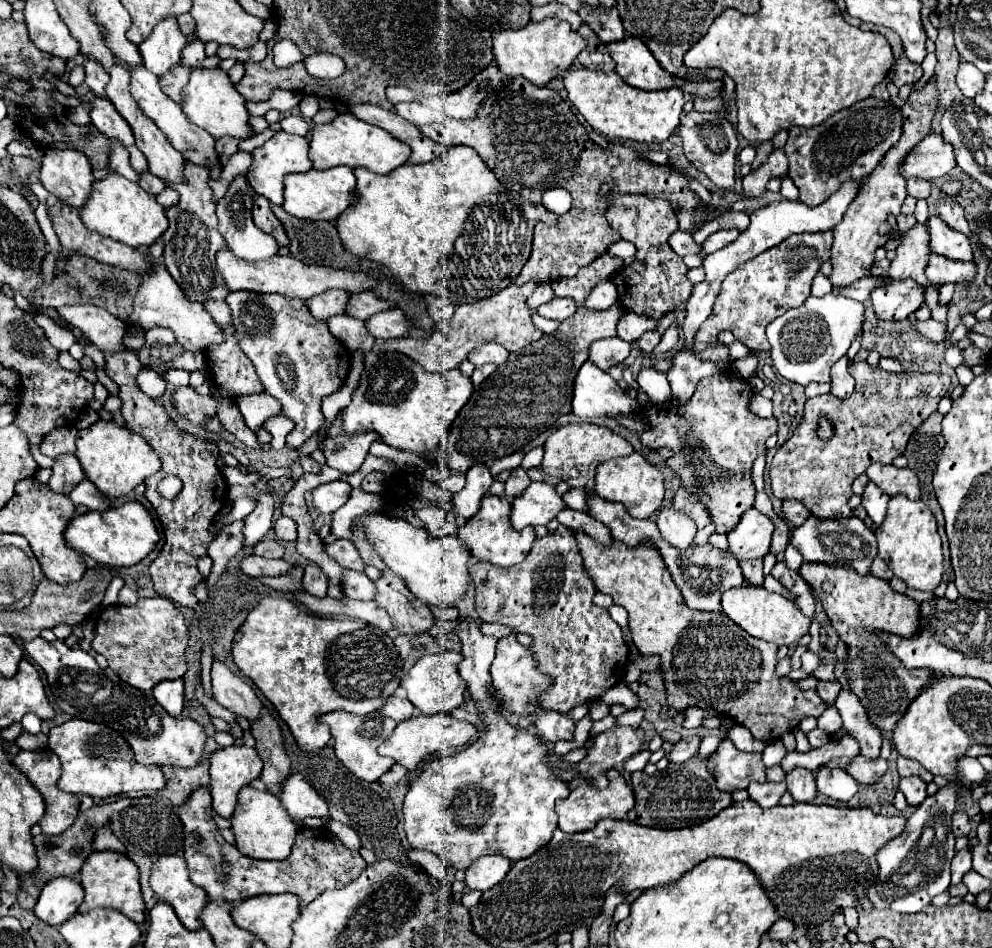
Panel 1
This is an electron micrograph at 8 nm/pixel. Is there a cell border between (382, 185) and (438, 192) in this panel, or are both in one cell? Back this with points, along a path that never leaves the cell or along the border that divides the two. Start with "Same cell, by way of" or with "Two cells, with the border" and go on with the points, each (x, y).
Same cell, by way of (423, 208)

